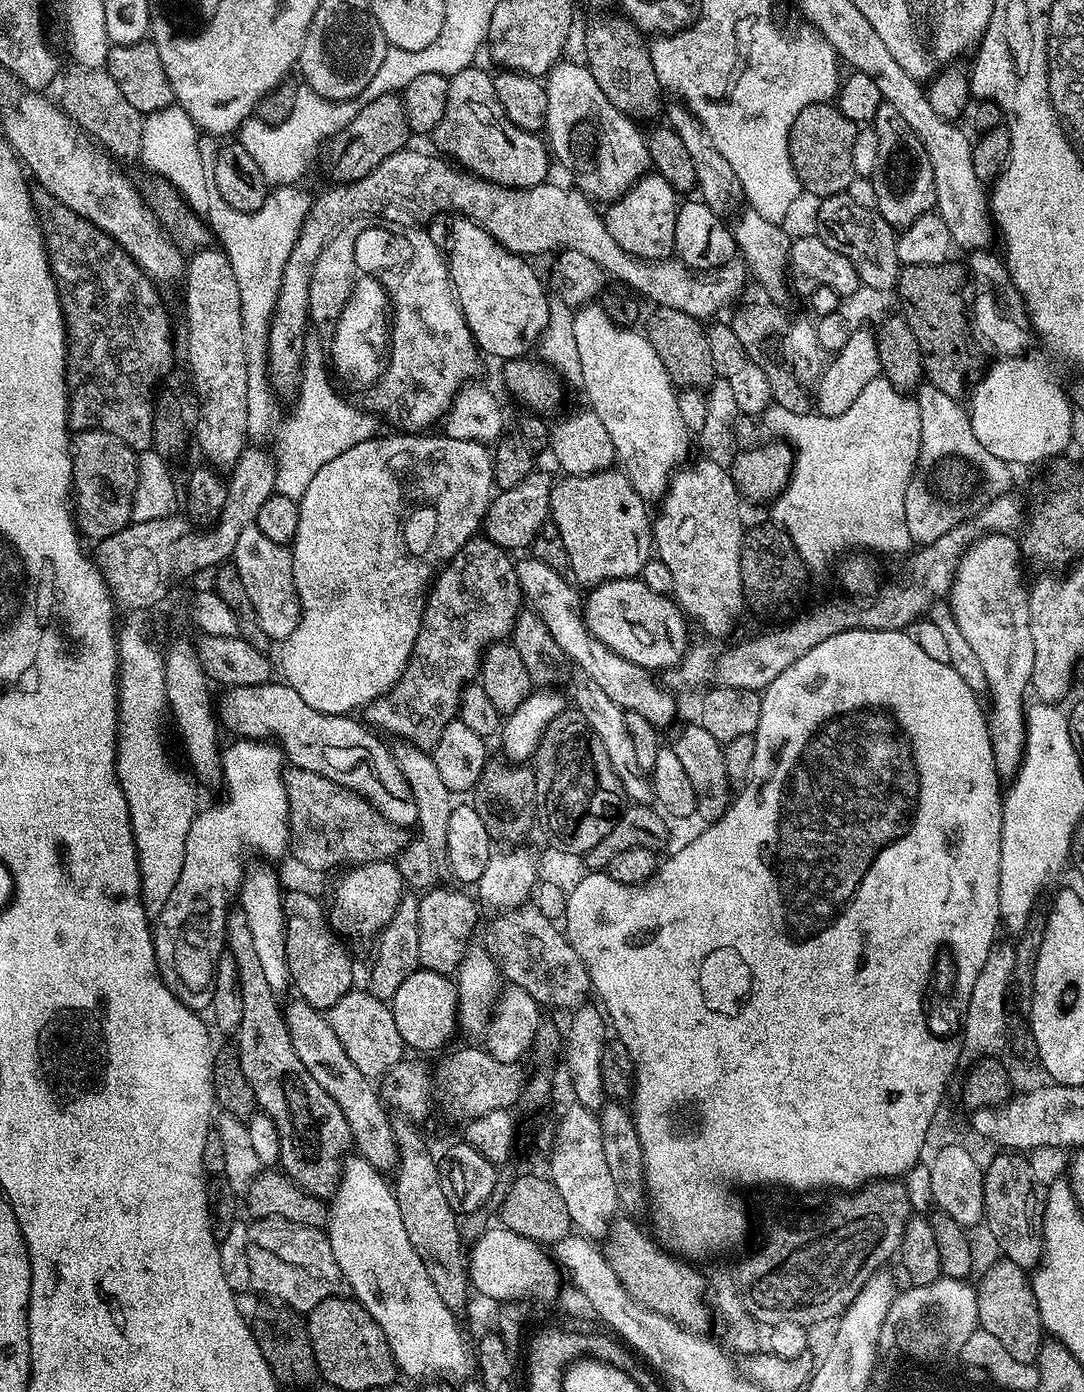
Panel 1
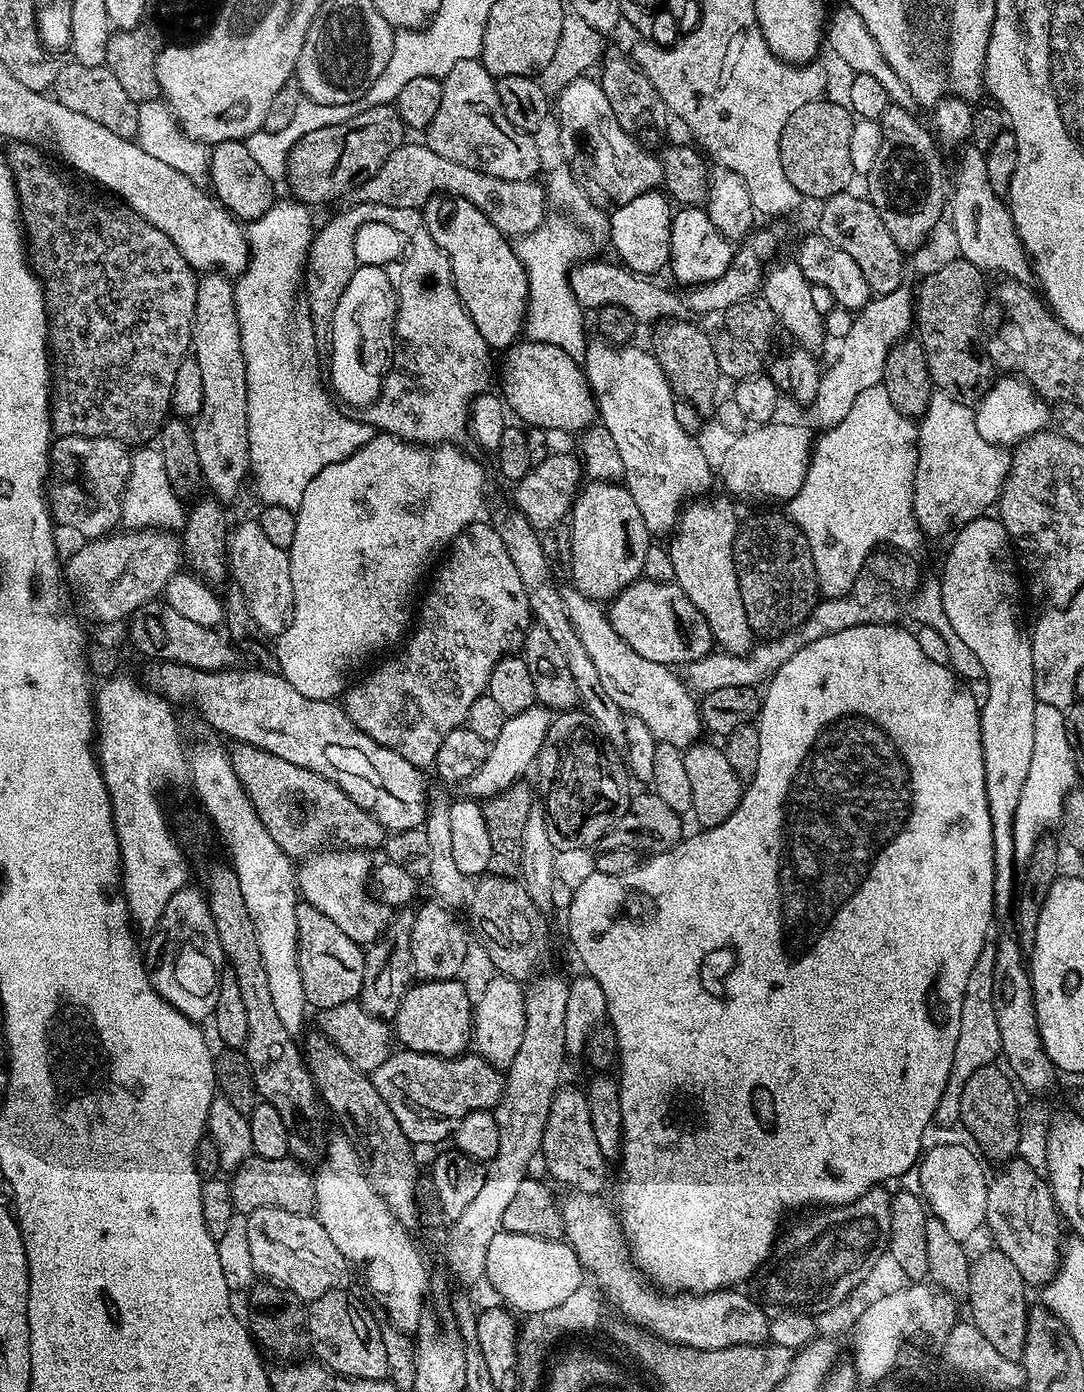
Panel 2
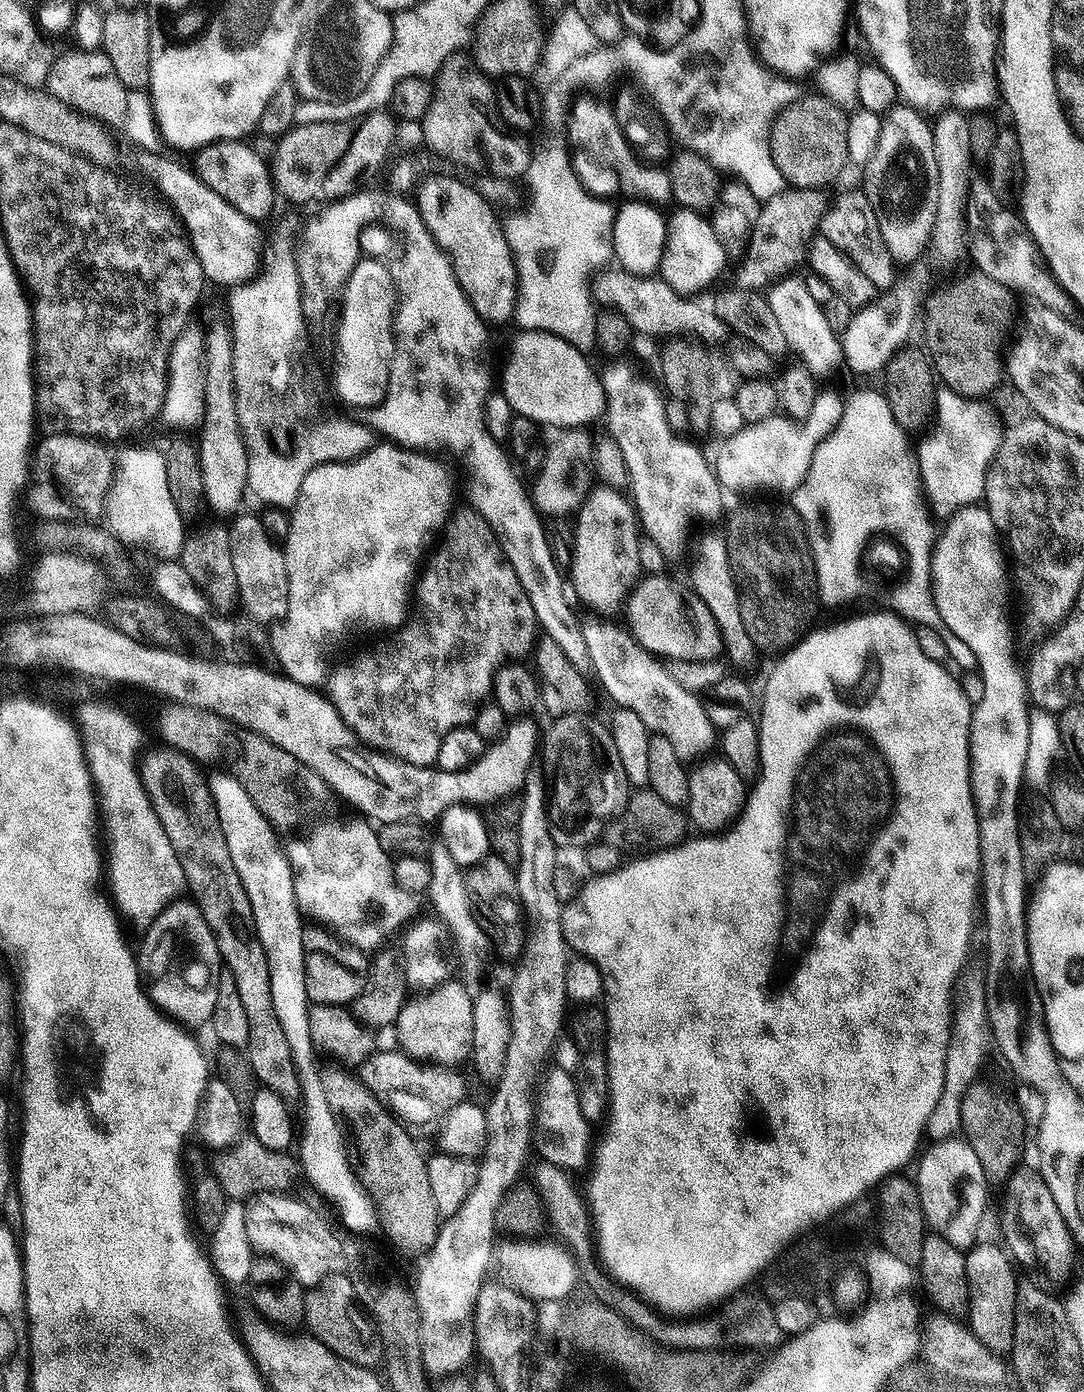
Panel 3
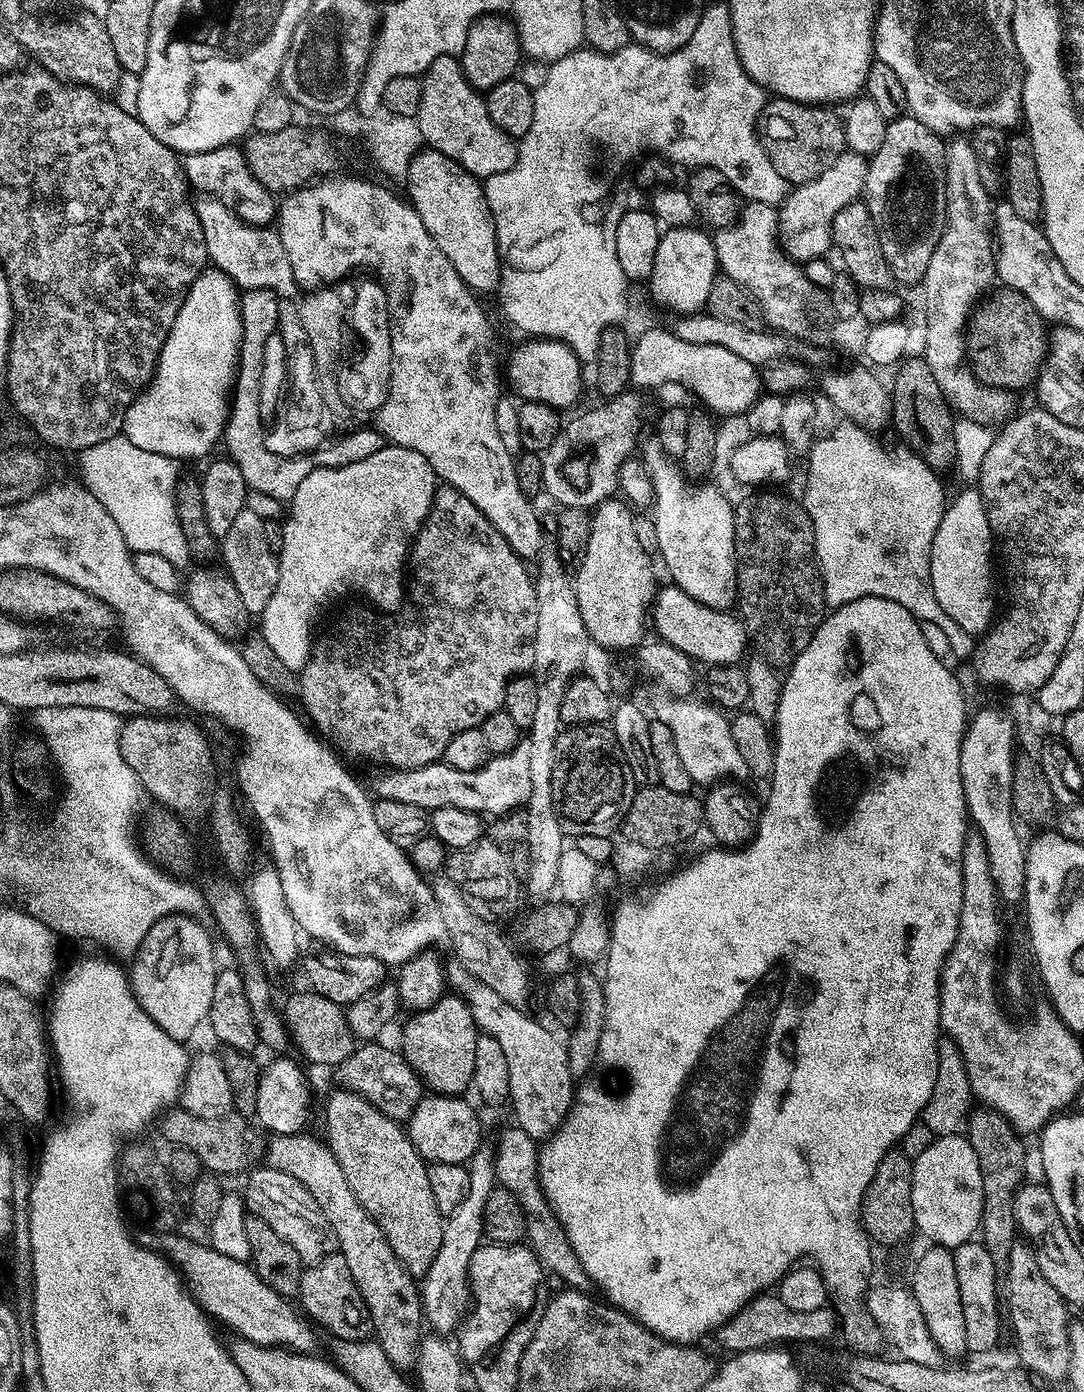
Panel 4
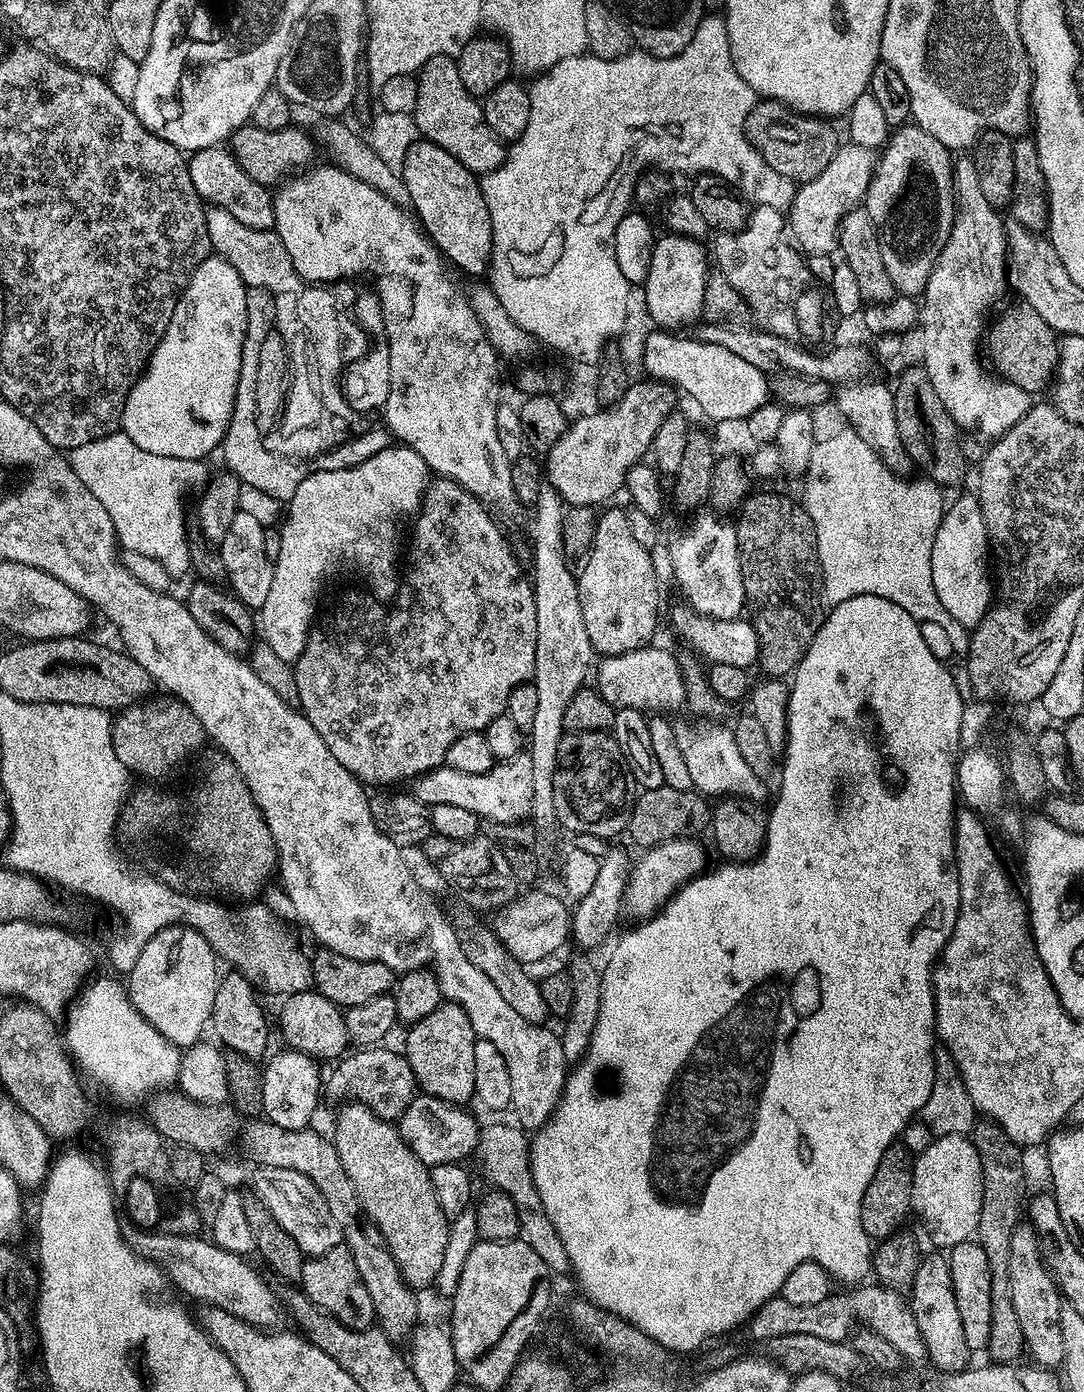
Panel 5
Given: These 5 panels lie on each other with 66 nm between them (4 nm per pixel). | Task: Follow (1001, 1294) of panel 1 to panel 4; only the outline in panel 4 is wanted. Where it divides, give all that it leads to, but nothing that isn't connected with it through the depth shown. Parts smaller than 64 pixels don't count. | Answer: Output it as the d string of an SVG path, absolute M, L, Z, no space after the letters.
M976 1238L953 1248L952 1257L958 1274L958 1294L962 1294L962 1315L966 1321L968 1352L972 1354L988 1352L999 1342L1000 1320L1002 1324L1002 1296L998 1291L998 1265L994 1258L990 1258L990 1250L986 1250L983 1242Z

